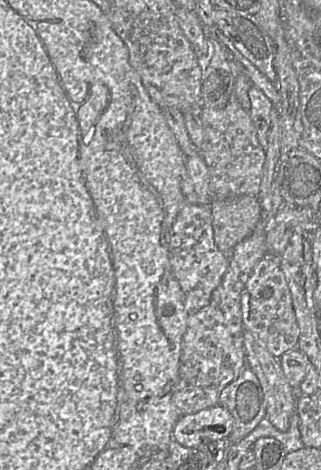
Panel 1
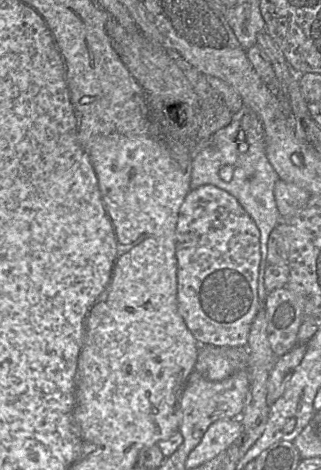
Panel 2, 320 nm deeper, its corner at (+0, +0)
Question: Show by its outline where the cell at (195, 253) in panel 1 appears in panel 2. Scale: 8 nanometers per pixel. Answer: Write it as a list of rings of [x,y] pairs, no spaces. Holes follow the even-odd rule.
[[[216,186],[191,189],[179,210],[175,250],[178,312],[198,343],[246,347],[252,322],[262,308],[258,297],[260,232],[253,219],[232,195]]]

